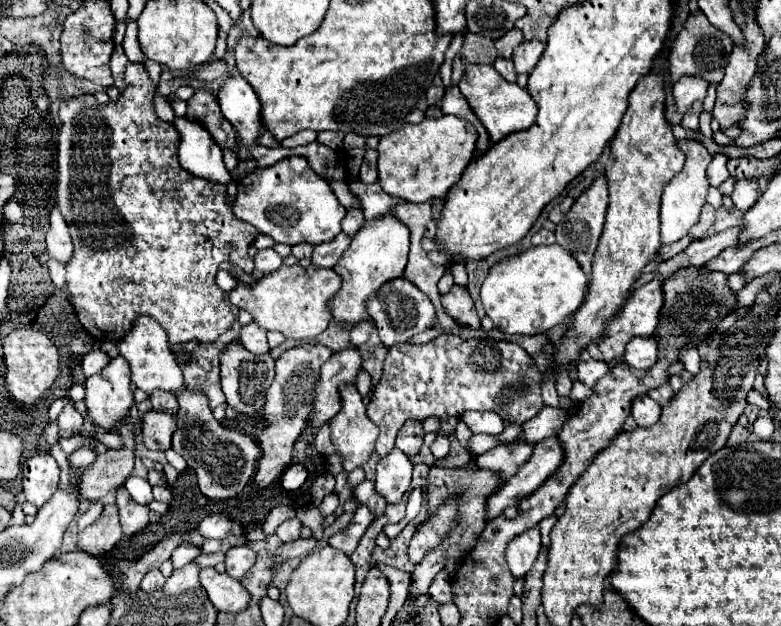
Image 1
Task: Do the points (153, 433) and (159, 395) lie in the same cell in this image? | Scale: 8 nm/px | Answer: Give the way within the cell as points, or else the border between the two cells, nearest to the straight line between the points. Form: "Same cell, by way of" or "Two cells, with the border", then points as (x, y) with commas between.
Two cells, with the border (153, 409), (156, 412), (166, 411), (169, 413), (178, 413)

